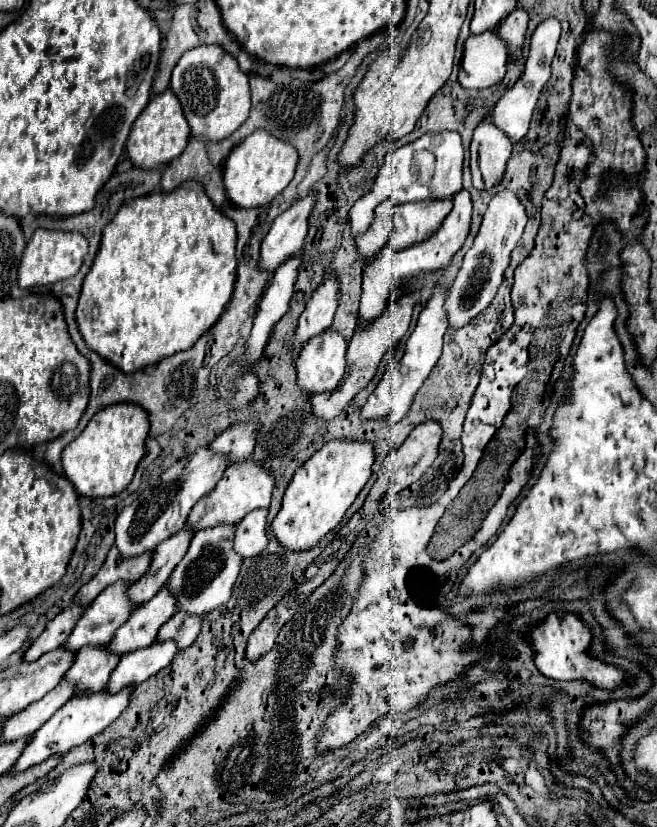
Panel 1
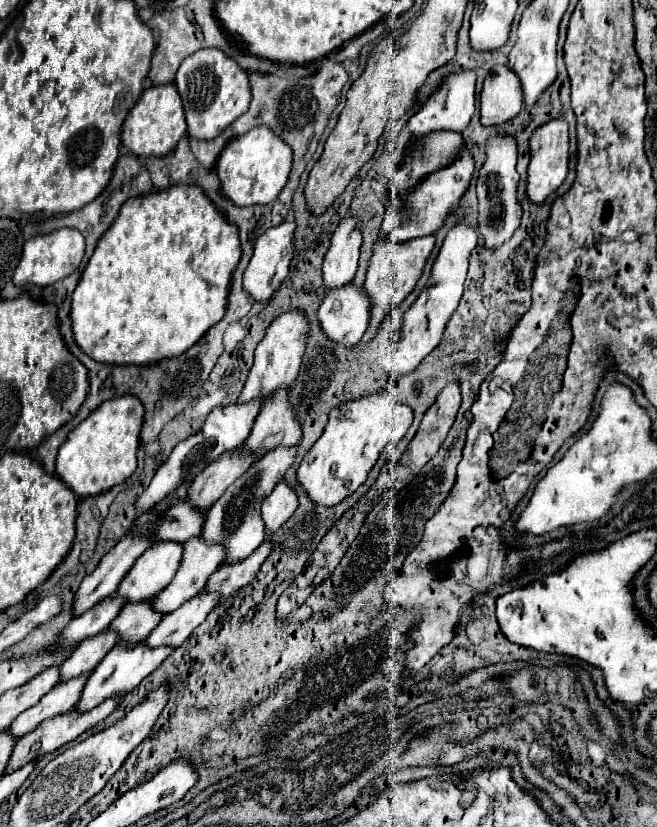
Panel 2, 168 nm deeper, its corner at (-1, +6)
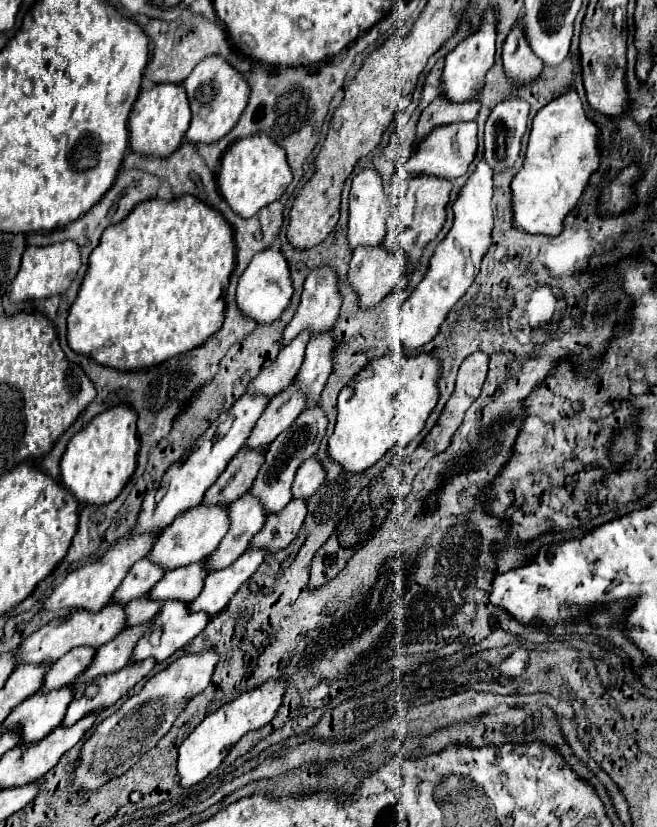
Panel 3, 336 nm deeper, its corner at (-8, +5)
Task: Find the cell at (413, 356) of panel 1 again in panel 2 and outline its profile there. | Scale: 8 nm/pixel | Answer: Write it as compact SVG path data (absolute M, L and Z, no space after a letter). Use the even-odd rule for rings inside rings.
M461 219L445 237L441 251L433 263L433 271L431 277L425 285L425 289L419 293L417 301L403 313L401 319L401 341L397 343L395 351L389 355L387 363L385 363L385 371L389 371L391 375L403 375L413 371L421 359L425 355L429 355L443 337L445 325L451 319L451 315L455 313L459 299L463 295L463 281L467 275L467 265L469 265L469 255L471 251L477 247L479 243L479 233L473 225L469 225L467 219Z

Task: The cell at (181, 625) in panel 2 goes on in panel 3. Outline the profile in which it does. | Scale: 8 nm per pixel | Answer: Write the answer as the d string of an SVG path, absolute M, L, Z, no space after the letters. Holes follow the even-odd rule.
M248 550L244 552L232 566L218 570L216 574L208 574L204 580L204 588L200 596L192 602L190 610L196 612L206 612L208 616L220 614L230 598L238 592L238 588L256 572L256 568L264 562L266 552L262 550Z

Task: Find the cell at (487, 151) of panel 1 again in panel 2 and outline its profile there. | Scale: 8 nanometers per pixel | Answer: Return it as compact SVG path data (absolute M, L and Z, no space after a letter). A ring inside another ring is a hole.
M495 65L481 91L481 121L483 125L503 125L511 121L523 107L521 83L513 69L505 65Z

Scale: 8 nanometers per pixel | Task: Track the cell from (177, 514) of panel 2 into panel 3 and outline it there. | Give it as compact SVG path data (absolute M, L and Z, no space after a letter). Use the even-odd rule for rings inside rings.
M236 454L230 460L230 466L214 482L214 486L206 490L202 504L226 506L236 502L252 484L252 478L260 468L260 458L264 458L264 454L248 454L248 458L240 458L240 454Z

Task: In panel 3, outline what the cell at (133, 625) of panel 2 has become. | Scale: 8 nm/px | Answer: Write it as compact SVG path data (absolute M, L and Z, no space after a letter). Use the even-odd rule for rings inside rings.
M204 562L200 566L186 566L184 570L172 570L172 574L164 574L164 578L148 592L150 600L176 600L190 604L204 586Z

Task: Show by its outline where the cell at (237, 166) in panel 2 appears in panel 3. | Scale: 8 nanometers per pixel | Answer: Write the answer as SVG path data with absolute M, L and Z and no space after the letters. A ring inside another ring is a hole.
M264 132L234 142L222 156L218 172L220 194L232 206L232 210L236 210L236 214L244 218L250 218L260 208L276 202L284 194L290 182L292 182L292 172L286 160L286 152Z

